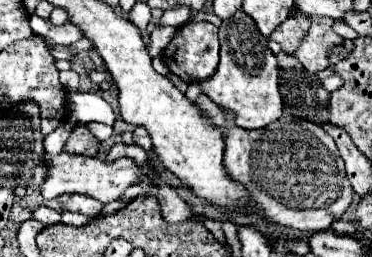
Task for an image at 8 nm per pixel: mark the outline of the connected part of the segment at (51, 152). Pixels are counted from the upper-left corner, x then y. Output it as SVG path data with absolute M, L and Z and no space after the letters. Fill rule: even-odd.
M64 121L54 133L50 133L50 135L44 139L44 163L46 163L46 167L48 167L48 173L46 173L46 177L44 177L44 183L38 187L44 199L56 199L56 197L62 197L62 195L80 193L80 195L94 197L94 199L98 199L102 205L106 205L106 203L110 203L110 201L116 201L116 199L120 197L120 193L126 191L128 187L132 187L142 175L148 175L148 177L152 177L152 179L160 179L158 175L152 173L150 165L146 165L146 167L140 169L140 167L136 167L134 161L128 159L128 157L120 157L120 159L114 161L114 163L104 163L104 161L98 159L98 157L86 157L86 155L66 153L66 151L64 151L64 145L73 127L72 123Z

